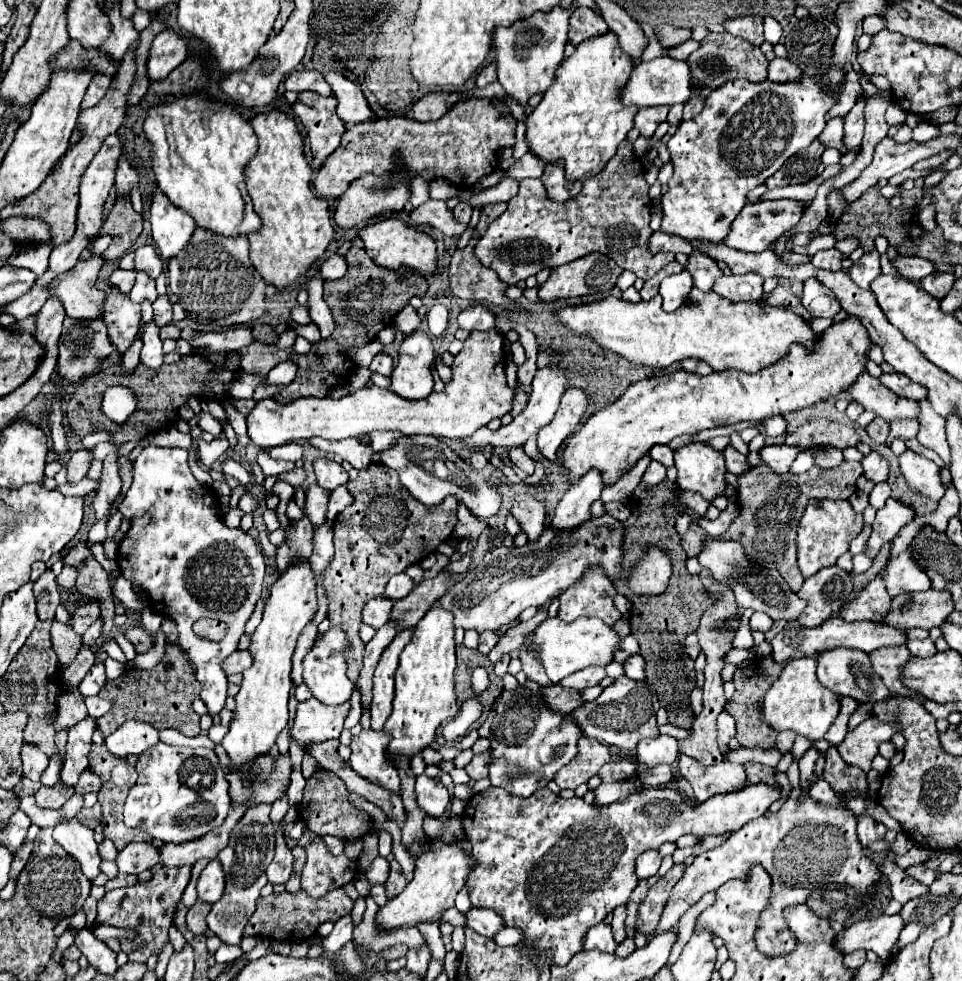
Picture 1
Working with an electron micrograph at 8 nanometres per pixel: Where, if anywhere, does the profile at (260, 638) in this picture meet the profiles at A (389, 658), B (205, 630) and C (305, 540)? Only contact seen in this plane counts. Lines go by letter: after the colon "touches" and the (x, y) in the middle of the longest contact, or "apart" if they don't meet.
A: apart
B: apart
C: touches (292, 565)

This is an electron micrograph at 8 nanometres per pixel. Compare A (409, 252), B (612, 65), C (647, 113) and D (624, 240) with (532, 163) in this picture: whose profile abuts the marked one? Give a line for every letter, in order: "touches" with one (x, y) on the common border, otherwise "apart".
A: apart
B: touches (538, 156)
C: apart
D: touches (529, 177)

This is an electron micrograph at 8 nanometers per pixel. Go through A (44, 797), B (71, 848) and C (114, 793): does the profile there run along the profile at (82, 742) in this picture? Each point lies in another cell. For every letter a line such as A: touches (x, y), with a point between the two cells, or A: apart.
A: touches (65, 786)
B: apart
C: touches (88, 757)

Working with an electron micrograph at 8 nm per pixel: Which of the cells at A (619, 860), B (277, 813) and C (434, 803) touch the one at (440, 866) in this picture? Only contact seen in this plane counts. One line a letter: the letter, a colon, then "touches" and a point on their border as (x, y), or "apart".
A: touches (470, 870)
B: apart
C: apart

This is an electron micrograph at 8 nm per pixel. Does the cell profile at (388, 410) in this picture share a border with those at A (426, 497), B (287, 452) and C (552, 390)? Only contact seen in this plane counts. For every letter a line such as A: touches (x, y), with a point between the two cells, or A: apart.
A: touches (422, 433)
B: touches (280, 444)
C: touches (475, 431)

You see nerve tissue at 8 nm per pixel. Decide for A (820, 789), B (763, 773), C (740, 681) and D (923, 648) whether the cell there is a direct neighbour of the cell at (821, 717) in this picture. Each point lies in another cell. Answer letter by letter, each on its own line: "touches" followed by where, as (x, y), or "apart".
A: apart
B: apart
C: touches (763, 699)
D: apart

